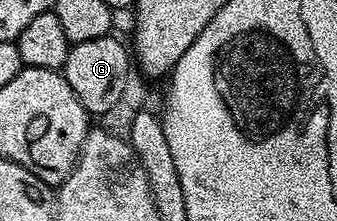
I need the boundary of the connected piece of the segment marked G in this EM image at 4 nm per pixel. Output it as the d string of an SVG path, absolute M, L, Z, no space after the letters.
M115 34L93 38L90 42L81 42L68 47L67 61L62 66L62 74L69 82L73 94L89 114L104 114L113 110L113 106L124 93L125 80L133 73L133 56Z

